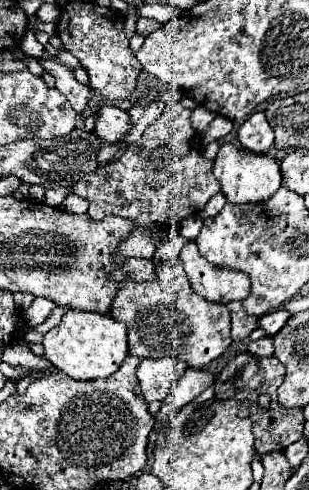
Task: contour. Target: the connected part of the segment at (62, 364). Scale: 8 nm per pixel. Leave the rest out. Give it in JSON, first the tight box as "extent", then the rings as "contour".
{"extent":[42,310,128,380],"contour":[[[84,310],[66,312],[60,326],[44,334],[42,344],[44,344],[44,358],[50,360],[52,366],[56,366],[58,370],[76,380],[106,378],[120,368],[124,356],[128,354],[126,324],[114,320],[108,314]]]}

